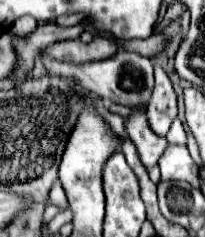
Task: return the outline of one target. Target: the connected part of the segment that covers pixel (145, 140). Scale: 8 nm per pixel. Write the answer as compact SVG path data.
M148 106L134 108L132 114L130 114L128 118L124 118L124 120L126 120L124 126L126 126L126 132L128 132L130 140L132 140L132 142L136 144L136 148L138 148L138 154L140 154L142 164L150 170L150 168L158 162L160 154L164 152L164 148L166 148L166 138L164 138L164 136L158 136L158 134L150 128L150 124L148 124L148 120L146 120L146 110L148 110Z

